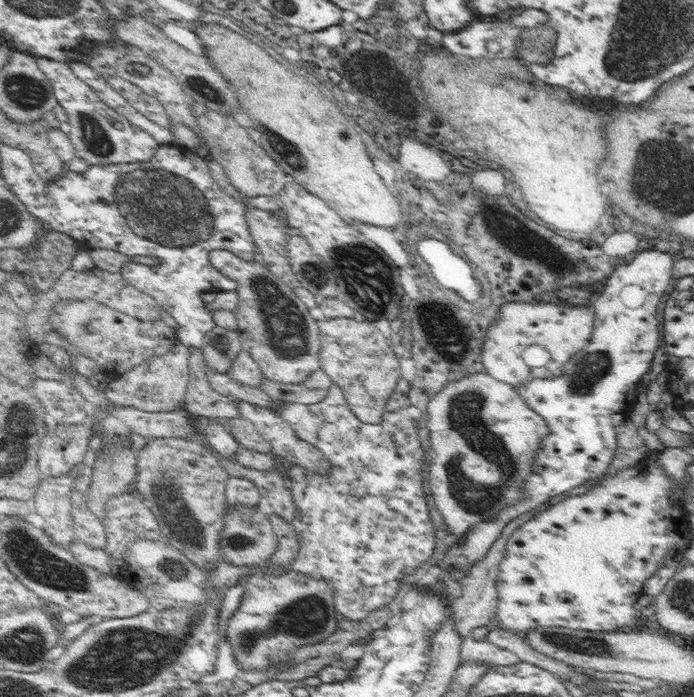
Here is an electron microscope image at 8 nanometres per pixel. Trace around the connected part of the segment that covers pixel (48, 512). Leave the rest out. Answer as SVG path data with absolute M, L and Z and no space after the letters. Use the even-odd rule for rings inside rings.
M70 474L41 477L33 496L35 512L43 518L42 529L52 543L62 547L75 540L74 519L71 512L71 491L75 481Z

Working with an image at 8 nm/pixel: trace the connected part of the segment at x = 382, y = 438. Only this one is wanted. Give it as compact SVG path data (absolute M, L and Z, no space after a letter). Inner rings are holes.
M336 384L330 388L328 396L317 404L301 406L296 402L276 399L274 412L288 422L300 439L322 451L330 465L334 464L344 470L360 472L360 478L364 480L362 472L378 470L376 464L382 464L380 470L384 474L380 474L382 476L380 480L386 480L384 488L410 488L406 480L412 482L414 478L416 480L422 478L422 470L420 470L422 462L416 462L414 454L424 458L426 454L423 454L423 450L420 449L422 438L418 437L418 426L414 426L414 418L407 413L409 404L407 398L403 385L396 388L386 402L385 414L382 414L382 422L378 422L378 425L361 422L349 408L342 388ZM408 440L416 440L416 452Z

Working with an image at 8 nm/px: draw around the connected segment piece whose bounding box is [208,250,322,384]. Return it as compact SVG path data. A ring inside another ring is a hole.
M214 250L208 259L212 267L238 282L238 306L233 311L237 318L236 332L241 350L256 361L264 378L275 383L299 384L322 366L317 317L290 286L274 275L260 258L242 260L226 250Z

